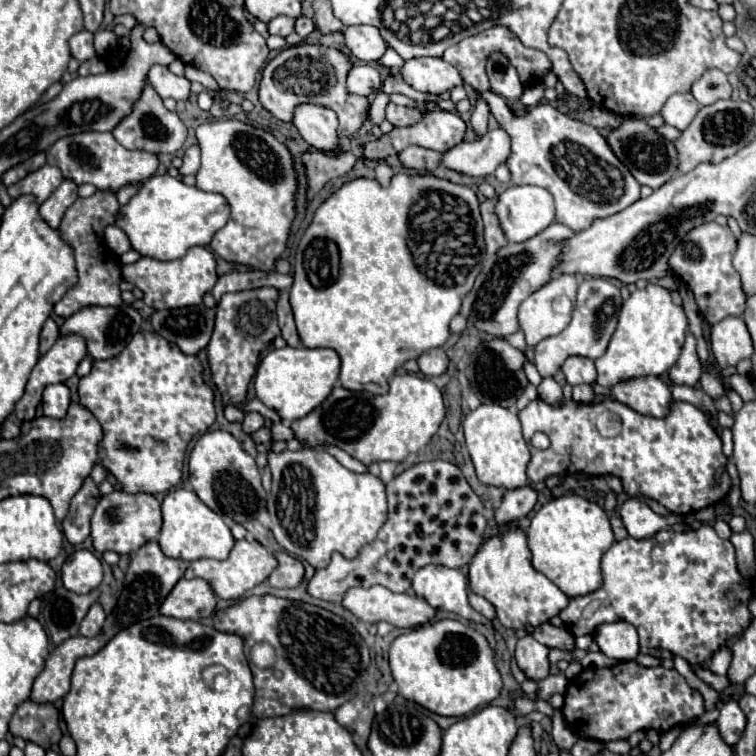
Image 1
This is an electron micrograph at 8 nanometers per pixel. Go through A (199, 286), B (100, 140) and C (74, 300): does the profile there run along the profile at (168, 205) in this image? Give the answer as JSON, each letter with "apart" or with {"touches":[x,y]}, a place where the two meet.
{"A":{"touches":[175,259]},"B":{"touches":[148,178]},"C":{"touches":[119,215]}}

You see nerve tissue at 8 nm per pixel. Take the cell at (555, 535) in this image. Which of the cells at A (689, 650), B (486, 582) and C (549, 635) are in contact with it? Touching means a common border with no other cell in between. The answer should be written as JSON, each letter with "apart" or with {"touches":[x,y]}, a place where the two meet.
{"A":{"touches":[601,574]},"B":{"touches":[540,571]},"C":"apart"}

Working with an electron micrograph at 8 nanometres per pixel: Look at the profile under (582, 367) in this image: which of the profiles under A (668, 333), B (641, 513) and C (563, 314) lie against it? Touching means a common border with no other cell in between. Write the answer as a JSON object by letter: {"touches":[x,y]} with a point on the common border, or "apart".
{"A":{"touches":[596,370]},"B":"apart","C":"apart"}

